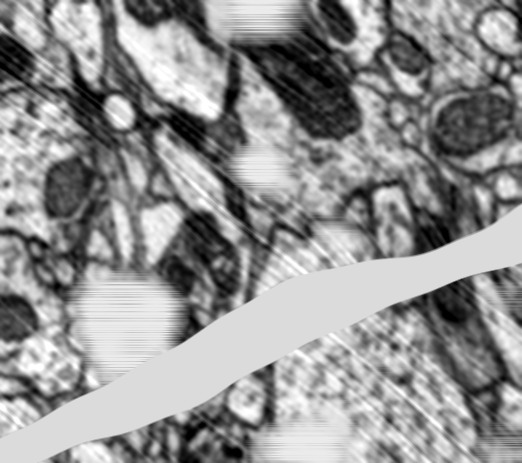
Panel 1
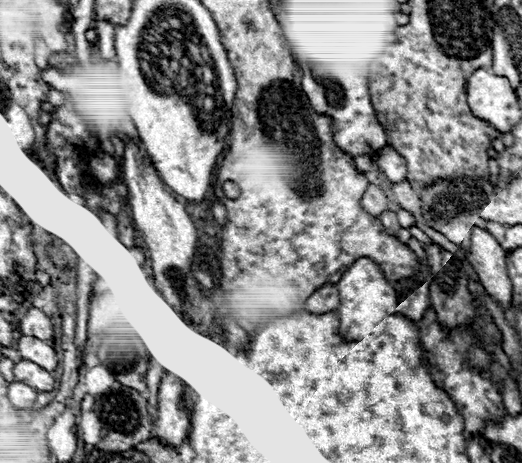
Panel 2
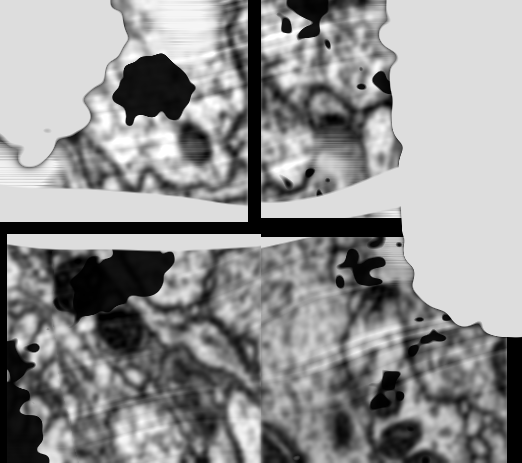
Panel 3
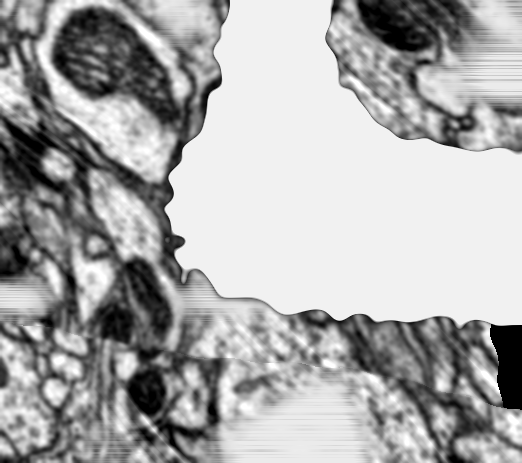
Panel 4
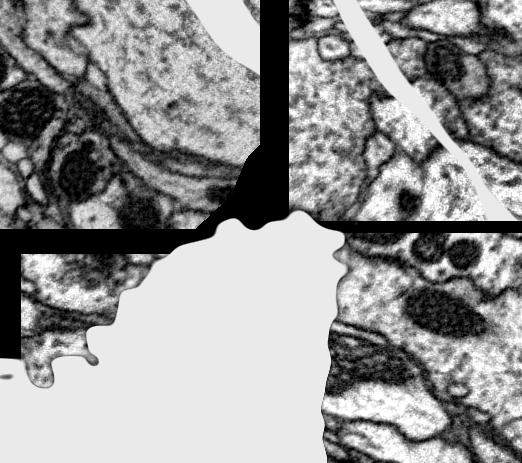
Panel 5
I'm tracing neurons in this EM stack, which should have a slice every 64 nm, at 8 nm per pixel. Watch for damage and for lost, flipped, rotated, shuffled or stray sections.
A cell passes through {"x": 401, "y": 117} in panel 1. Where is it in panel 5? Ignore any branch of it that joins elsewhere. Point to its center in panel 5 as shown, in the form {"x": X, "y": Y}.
{"x": 332, "y": 48}

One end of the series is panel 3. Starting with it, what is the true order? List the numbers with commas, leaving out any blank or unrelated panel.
3, 5, 2, 4, 1

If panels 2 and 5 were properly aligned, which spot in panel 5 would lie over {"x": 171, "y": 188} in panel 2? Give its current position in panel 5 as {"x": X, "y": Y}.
{"x": 417, "y": 431}

